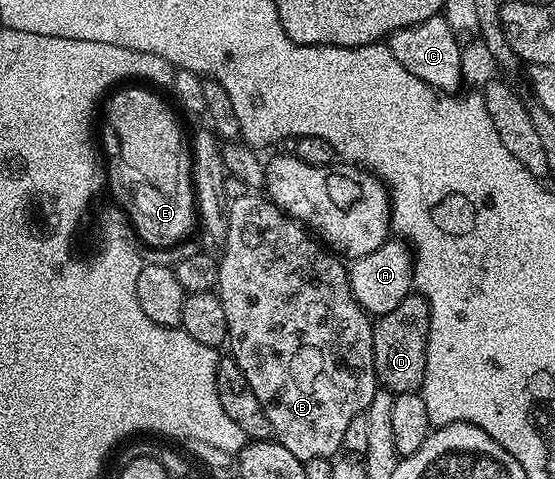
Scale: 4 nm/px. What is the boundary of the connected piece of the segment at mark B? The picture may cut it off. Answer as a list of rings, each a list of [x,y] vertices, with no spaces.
[[[248,192],[245,196],[241,196],[241,200],[230,200],[227,207],[227,235],[223,238],[221,249],[223,249],[223,255],[220,253],[217,258],[219,264],[217,293],[225,308],[227,342],[229,347],[231,346],[229,354],[235,359],[237,368],[245,372],[245,380],[249,380],[249,388],[253,388],[253,396],[261,400],[261,408],[265,408],[265,416],[269,416],[274,441],[289,448],[289,452],[293,452],[293,456],[300,458],[303,463],[314,458],[331,458],[338,455],[343,445],[345,428],[349,428],[353,416],[366,411],[377,389],[373,364],[373,332],[371,331],[373,322],[353,296],[348,267],[334,253],[324,249],[296,219],[290,218],[270,198],[259,192]]]

